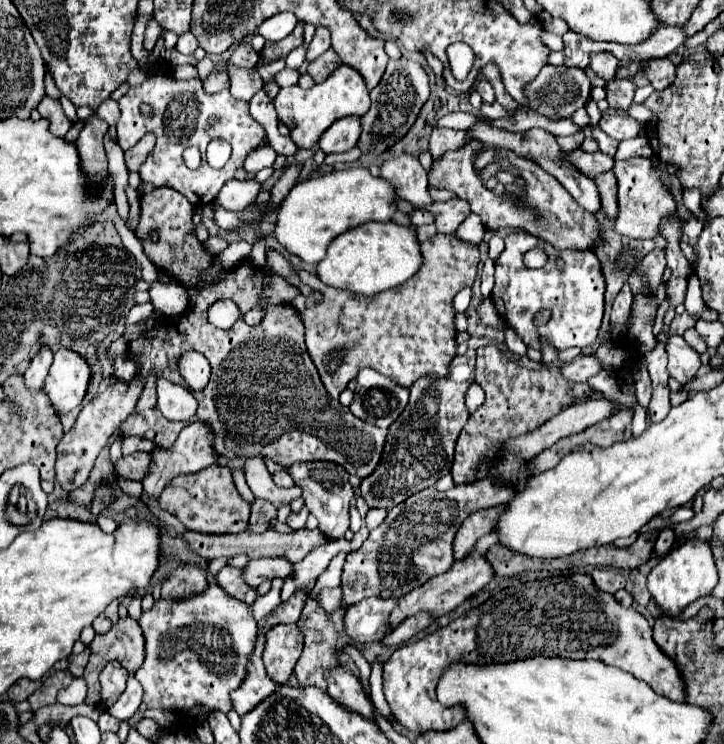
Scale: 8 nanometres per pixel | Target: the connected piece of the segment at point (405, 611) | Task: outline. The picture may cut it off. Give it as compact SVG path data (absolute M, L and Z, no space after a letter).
M474 553L474 555L470 555L470 557L462 559L462 561L456 561L446 575L434 577L430 583L424 583L422 587L416 587L414 591L406 593L398 601L398 605L390 613L388 631L396 629L404 619L416 615L418 611L426 611L432 617L440 617L440 615L446 615L450 611L454 611L464 599L468 599L470 595L474 595L476 591L480 591L492 577L494 577L494 571L490 571L490 563L486 563L486 559L482 559L482 555L478 555L478 553Z

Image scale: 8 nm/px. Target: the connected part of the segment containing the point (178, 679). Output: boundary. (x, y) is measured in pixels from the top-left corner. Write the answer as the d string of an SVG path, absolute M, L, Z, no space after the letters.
M208 585L208 589L188 599L160 597L152 609L142 611L138 623L146 637L146 659L144 665L136 671L136 679L144 687L144 703L148 709L172 709L182 717L182 723L186 725L190 723L188 709L194 705L206 705L210 711L218 709L222 713L232 709L230 691L234 691L246 677L250 647L254 647L254 633L258 631L258 625L250 613L250 605L228 597L218 585Z

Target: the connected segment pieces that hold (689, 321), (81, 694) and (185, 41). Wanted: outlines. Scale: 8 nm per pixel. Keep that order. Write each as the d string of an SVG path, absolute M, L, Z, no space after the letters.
M684 311L682 315L676 315L676 317L674 317L668 335L682 335L686 329L694 327L696 321L698 321L698 317L694 317L694 315L690 315L688 311Z
M74 679L66 689L58 691L56 699L66 706L84 703L84 699L86 699L86 683L84 683L84 679Z
M186 33L186 35L182 35L182 37L178 39L176 49L178 49L180 53L184 53L184 55L192 55L192 53L198 49L198 41L194 39L192 33Z

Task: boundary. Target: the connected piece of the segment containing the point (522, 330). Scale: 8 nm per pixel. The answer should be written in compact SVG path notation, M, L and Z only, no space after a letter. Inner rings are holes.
M516 231L506 237L506 249L496 259L496 285L492 289L492 301L500 317L522 337L526 345L536 349L540 349L542 337L552 341L558 351L568 347L588 347L596 339L602 323L604 291L606 281L594 251L554 251L550 243L542 243L542 239L534 239L534 235ZM534 247L544 249L548 255L548 263L542 269L526 269L522 265L522 255ZM556 255L564 257L566 265L562 271L556 269ZM540 309L552 309L552 319L542 327L534 327L532 319Z

